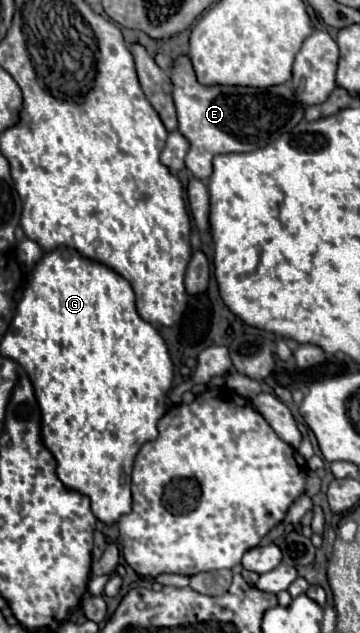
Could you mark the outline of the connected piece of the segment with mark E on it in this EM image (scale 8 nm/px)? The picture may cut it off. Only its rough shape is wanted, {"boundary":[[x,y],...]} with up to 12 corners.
{"boundary":[[171,69],[185,167],[267,147],[303,119],[291,83],[203,87]]}

